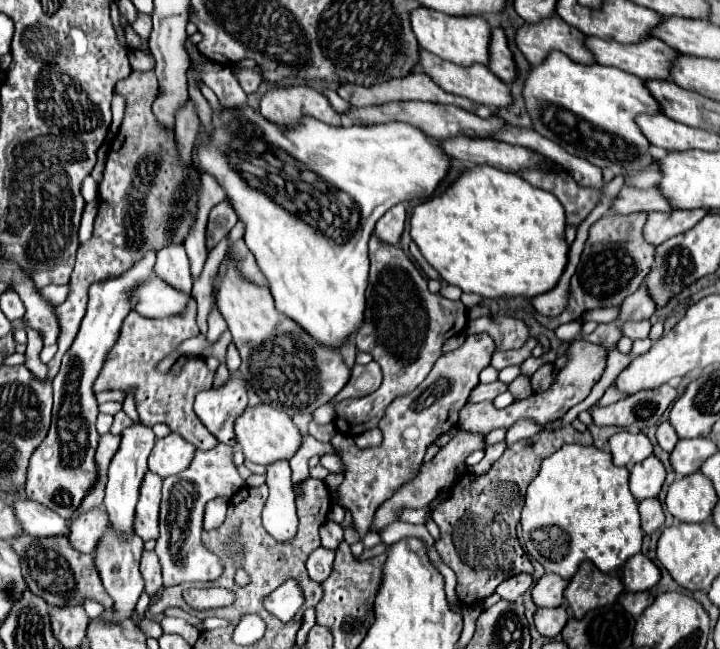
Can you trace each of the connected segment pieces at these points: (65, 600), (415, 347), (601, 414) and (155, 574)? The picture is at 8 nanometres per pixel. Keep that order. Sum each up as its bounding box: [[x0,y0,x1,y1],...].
[[11,535,113,611],[335,235,467,437],[589,385,677,431],[141,551,161,597]]

